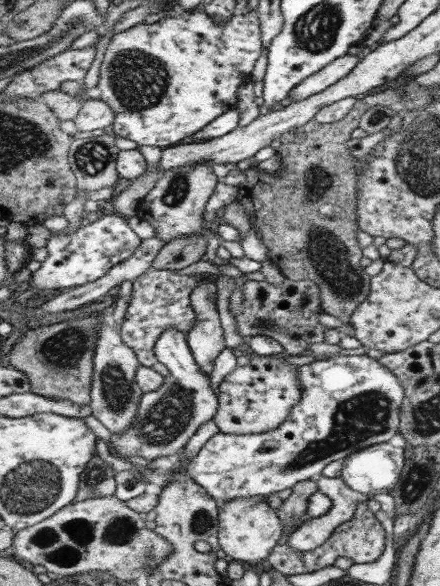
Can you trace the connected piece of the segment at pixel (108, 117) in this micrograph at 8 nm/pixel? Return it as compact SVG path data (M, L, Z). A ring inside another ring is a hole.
M100 97L86 102L75 122L83 132L94 132L100 128L111 129L116 119L117 114L111 104Z

